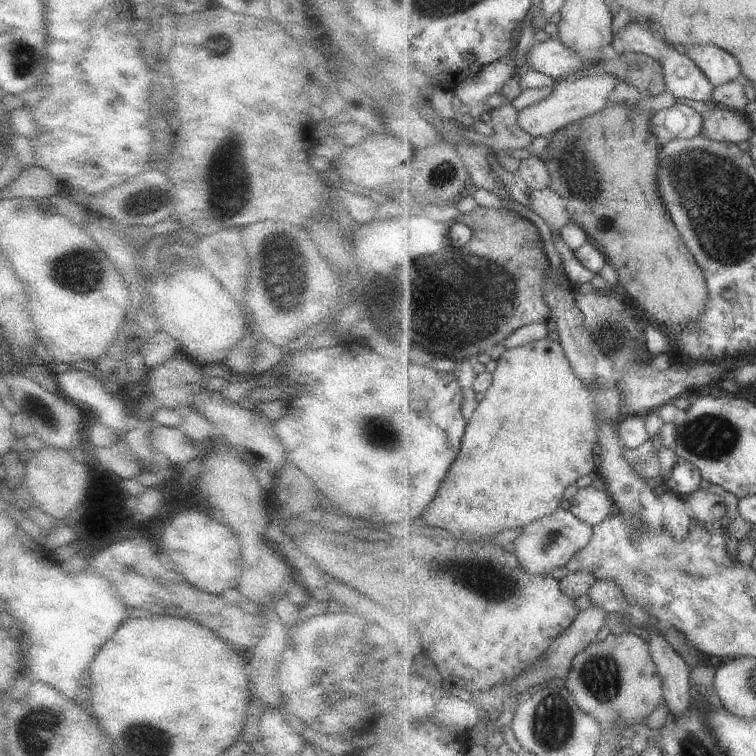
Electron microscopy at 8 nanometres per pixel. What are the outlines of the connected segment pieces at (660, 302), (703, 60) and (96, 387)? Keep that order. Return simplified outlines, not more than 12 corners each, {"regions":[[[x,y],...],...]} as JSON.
{"regions":[[[653,116],[554,134],[550,188],[672,336],[707,275],[658,192]],[[702,43],[687,54],[717,87],[742,80],[743,65],[719,46]],[[91,370],[57,376],[64,397],[84,402],[94,420],[124,438],[126,406]]]}

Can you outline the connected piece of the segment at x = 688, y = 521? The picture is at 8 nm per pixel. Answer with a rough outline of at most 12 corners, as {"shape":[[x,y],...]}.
{"shape":[[672,490],[661,499],[663,524],[677,539],[687,539],[694,519],[685,498]]}

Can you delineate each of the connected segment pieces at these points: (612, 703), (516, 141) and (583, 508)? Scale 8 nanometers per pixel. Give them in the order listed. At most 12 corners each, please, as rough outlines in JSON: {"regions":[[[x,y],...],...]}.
{"regions":[[[635,630],[589,644],[564,679],[607,735],[666,701]],[[512,103],[490,114],[496,136],[494,151],[512,152],[536,140],[516,126],[519,111]],[[582,487],[570,510],[596,526],[616,508],[608,490]]]}

